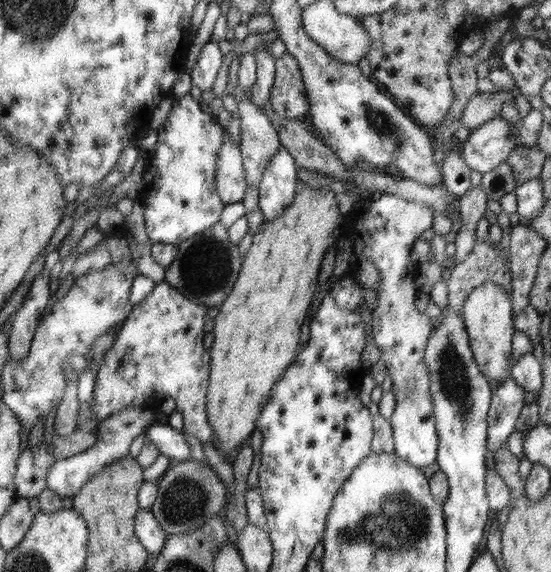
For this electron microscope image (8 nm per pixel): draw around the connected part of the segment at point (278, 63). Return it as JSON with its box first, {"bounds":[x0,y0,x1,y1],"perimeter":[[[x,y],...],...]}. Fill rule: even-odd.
{"bounds":[269,51,310,119],"perimeter":[[[287,51],[275,60],[274,83],[269,98],[274,113],[286,119],[306,119],[310,110],[306,84],[298,61]]]}

